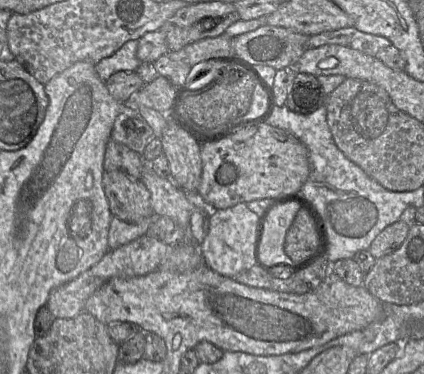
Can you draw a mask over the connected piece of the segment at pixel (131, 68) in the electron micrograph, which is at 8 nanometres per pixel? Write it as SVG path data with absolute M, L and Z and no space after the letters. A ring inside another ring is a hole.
M130 40L112 56L98 62L95 69L100 80L106 83L113 74L120 71L136 72L140 64L137 57L138 44L138 40Z

